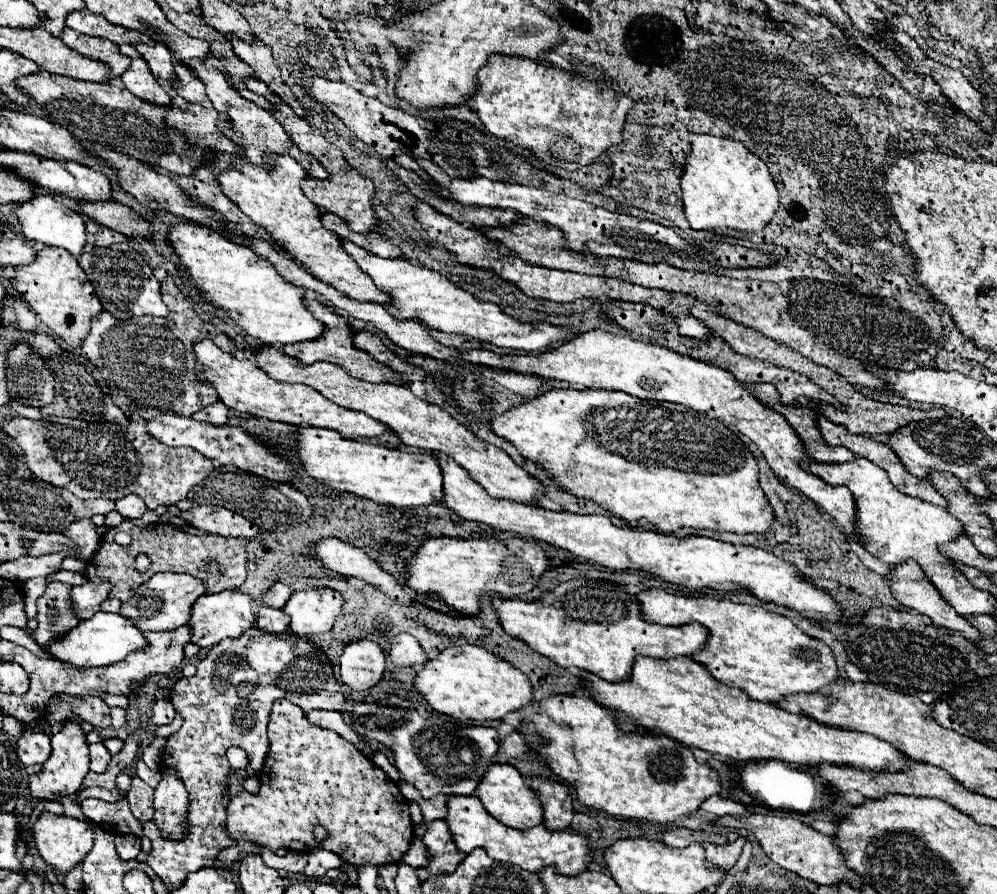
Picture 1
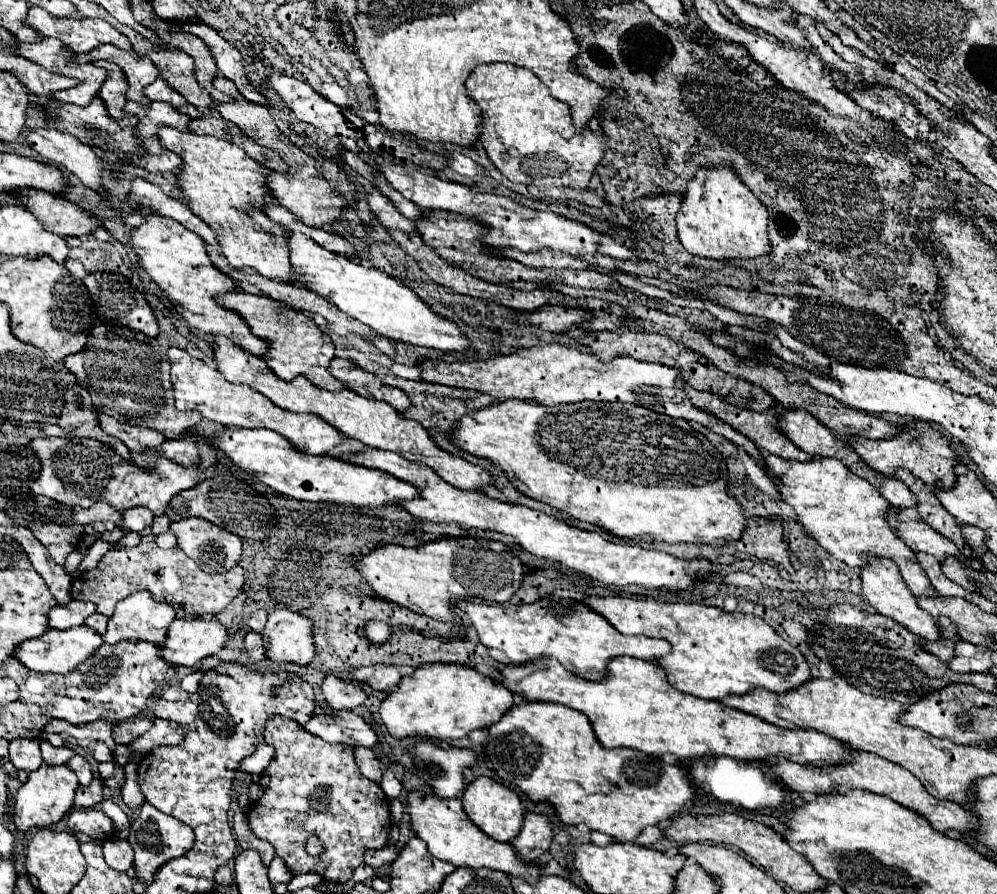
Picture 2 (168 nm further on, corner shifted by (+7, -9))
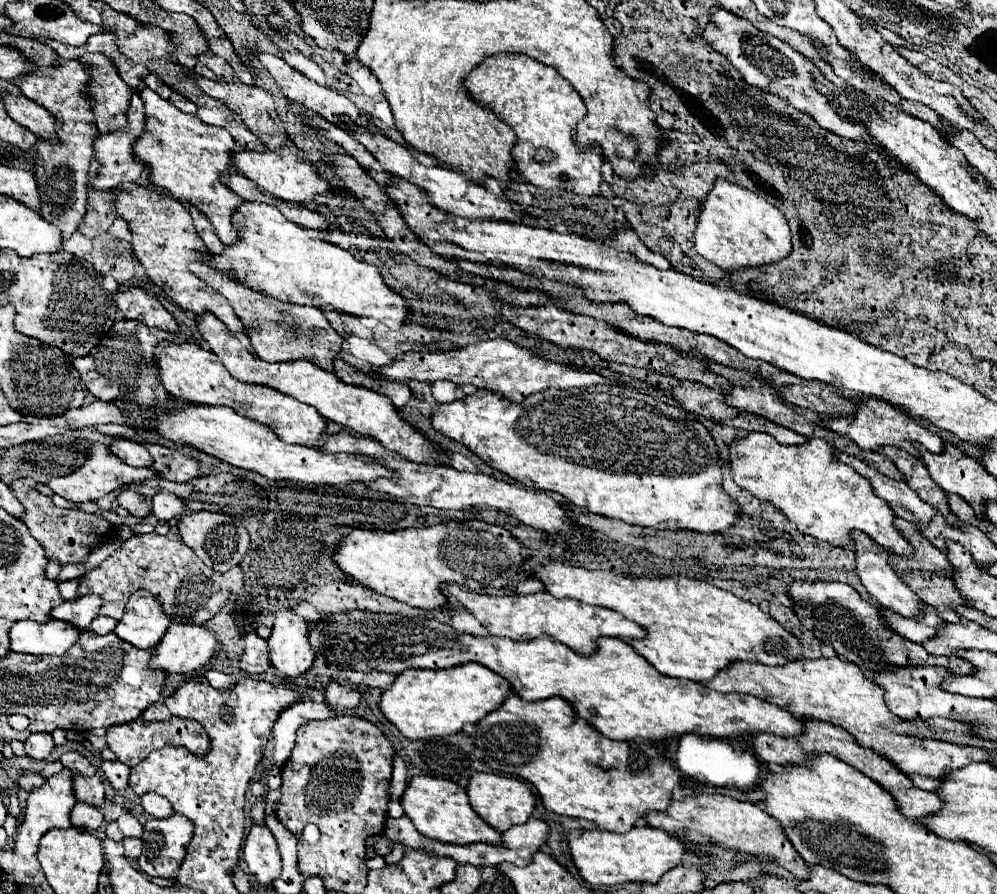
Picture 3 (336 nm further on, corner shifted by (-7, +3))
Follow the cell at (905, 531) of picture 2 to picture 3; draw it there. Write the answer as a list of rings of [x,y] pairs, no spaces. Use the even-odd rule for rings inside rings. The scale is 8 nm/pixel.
[[[834,452],[834,458],[838,462],[848,464],[850,468],[854,468],[860,476],[864,476],[866,480],[870,480],[872,492],[880,498],[884,498],[890,508],[902,516],[908,522],[920,522],[920,524],[928,524],[928,518],[932,518],[936,514],[936,510],[932,510],[926,502],[920,502],[920,496],[916,492],[912,492],[912,488],[908,488],[908,484],[904,480],[894,480],[888,478],[872,468],[868,468],[864,462],[860,462],[858,458],[852,458],[848,454],[838,454]]]

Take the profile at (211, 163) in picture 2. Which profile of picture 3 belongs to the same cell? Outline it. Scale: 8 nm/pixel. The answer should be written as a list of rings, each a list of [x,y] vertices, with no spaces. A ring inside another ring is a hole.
[[[146,86],[132,90],[142,98],[146,114],[144,134],[134,142],[132,154],[148,168],[150,182],[162,188],[170,198],[196,206],[210,220],[214,234],[224,244],[236,242],[238,230],[232,226],[232,212],[244,200],[230,188],[222,186],[218,180],[224,170],[230,170],[230,152],[236,150],[236,142],[232,140],[228,130],[208,126],[200,122],[194,114],[184,114],[176,110],[172,104],[162,100]]]

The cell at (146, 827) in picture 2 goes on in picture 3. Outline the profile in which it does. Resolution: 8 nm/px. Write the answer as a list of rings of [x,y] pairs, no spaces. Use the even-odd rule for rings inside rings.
[[[174,814],[166,820],[156,820],[150,818],[144,824],[144,834],[142,834],[142,842],[144,842],[144,850],[138,858],[138,870],[150,878],[176,878],[178,868],[186,856],[186,846],[192,840],[192,822],[188,818],[182,818],[180,814]]]

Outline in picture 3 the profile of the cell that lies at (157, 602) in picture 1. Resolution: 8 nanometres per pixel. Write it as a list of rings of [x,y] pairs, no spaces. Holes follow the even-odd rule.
[[[138,590],[126,604],[124,616],[114,634],[124,642],[148,650],[154,648],[170,626],[170,618],[162,612],[160,604],[146,590]]]

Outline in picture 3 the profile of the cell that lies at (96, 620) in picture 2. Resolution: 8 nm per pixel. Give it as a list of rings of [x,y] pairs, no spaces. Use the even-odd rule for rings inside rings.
[[[96,616],[94,620],[92,620],[92,626],[90,626],[90,630],[92,632],[96,632],[96,634],[108,634],[108,632],[112,632],[114,628],[116,628],[116,620],[112,620],[112,618],[108,618],[108,616]]]

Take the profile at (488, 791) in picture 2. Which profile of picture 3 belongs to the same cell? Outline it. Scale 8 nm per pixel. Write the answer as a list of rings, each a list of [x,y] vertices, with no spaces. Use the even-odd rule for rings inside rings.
[[[478,772],[468,780],[466,794],[468,794],[472,810],[480,818],[484,818],[484,822],[488,826],[492,826],[498,832],[504,832],[516,824],[524,824],[530,818],[530,814],[534,810],[534,802],[536,802],[536,796],[528,788],[528,784],[524,784],[516,778],[498,776],[498,774],[484,774],[484,772]]]

